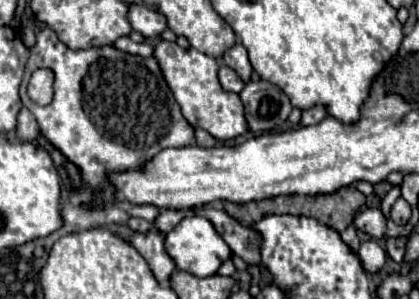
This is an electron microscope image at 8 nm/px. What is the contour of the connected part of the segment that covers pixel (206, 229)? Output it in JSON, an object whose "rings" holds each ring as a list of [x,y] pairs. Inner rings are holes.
{"rings":[[[186,216],[166,234],[166,252],[174,258],[178,270],[190,272],[198,278],[206,278],[218,272],[218,268],[230,258],[230,248],[222,242],[222,236],[214,230],[212,222],[204,216]]]}

